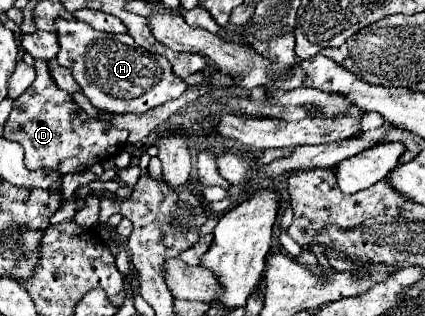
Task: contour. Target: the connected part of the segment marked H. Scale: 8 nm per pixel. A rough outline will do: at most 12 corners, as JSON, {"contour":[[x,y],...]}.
{"contour":[[55,26],[57,62],[99,110],[143,114],[187,84],[129,34]]}

